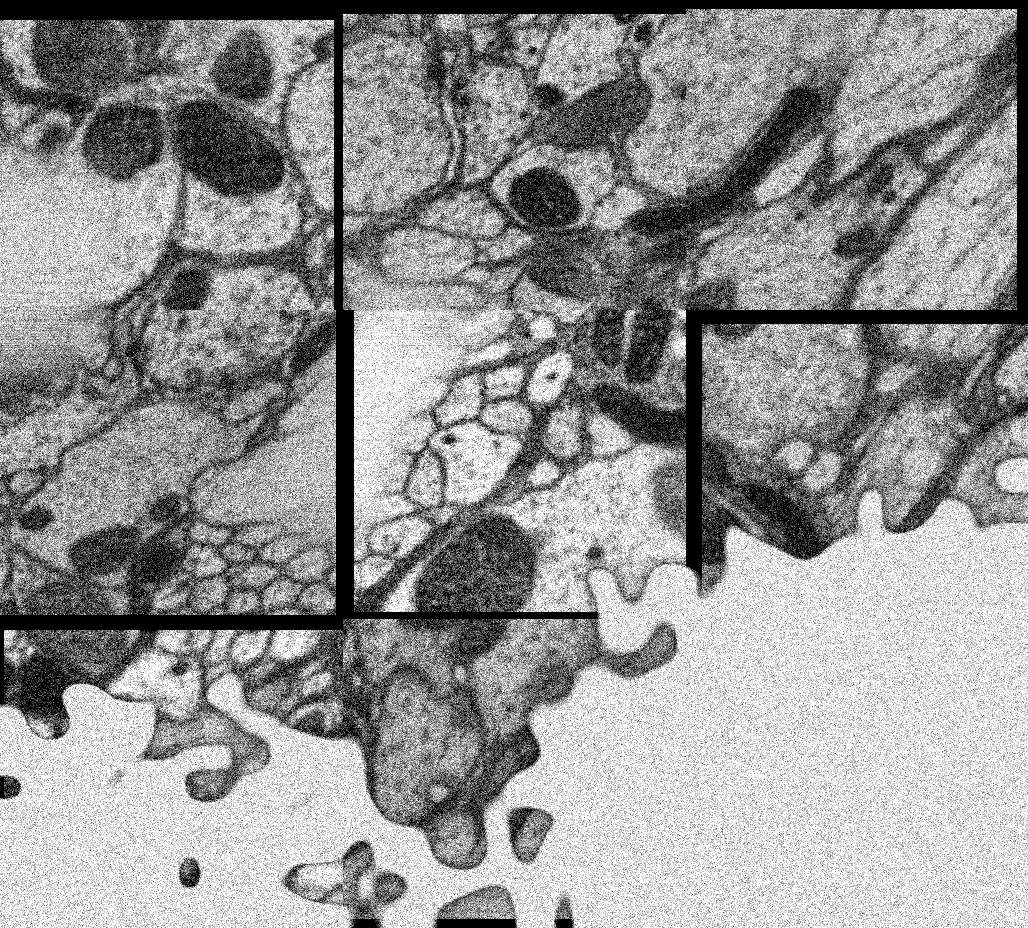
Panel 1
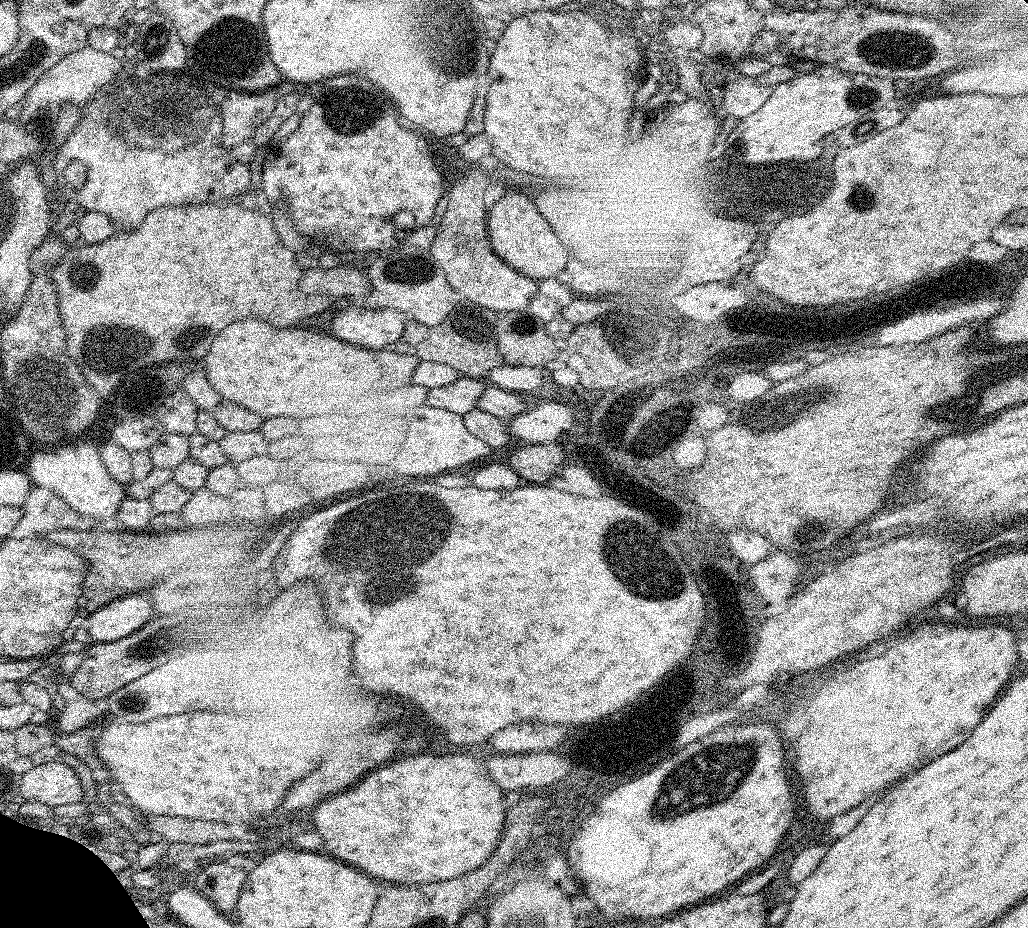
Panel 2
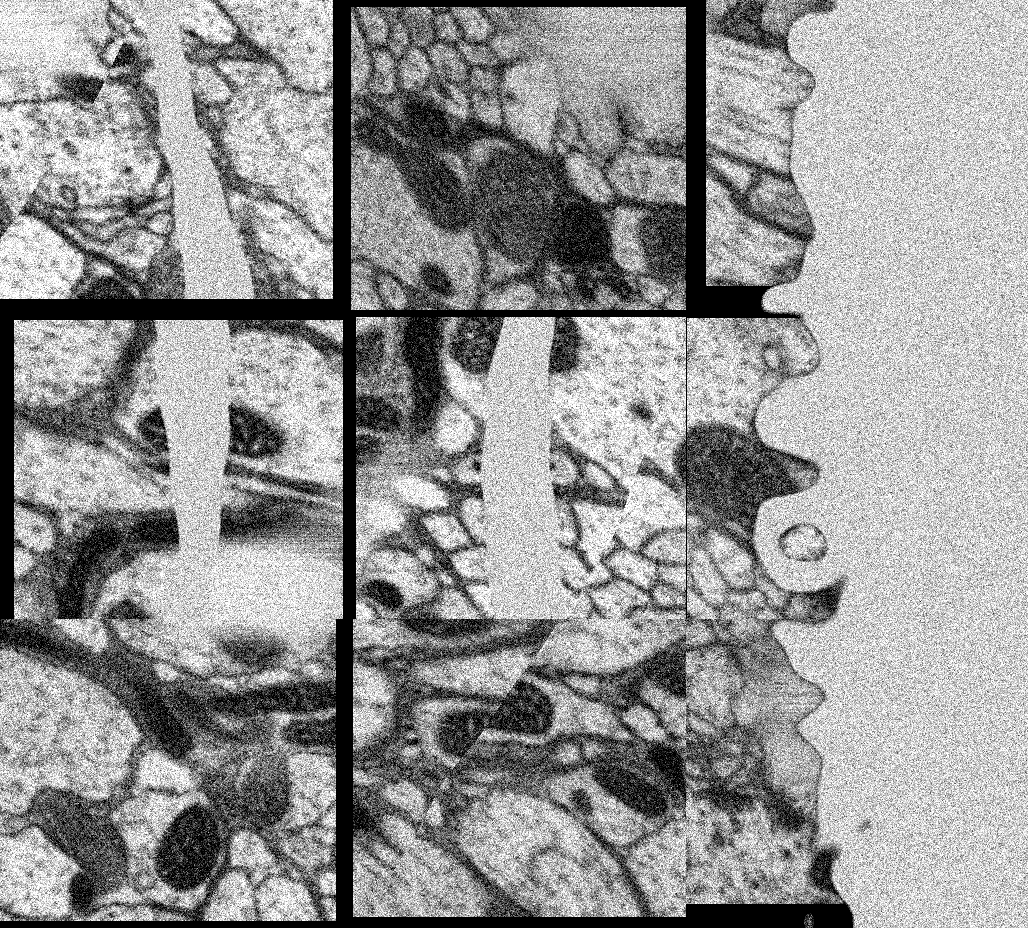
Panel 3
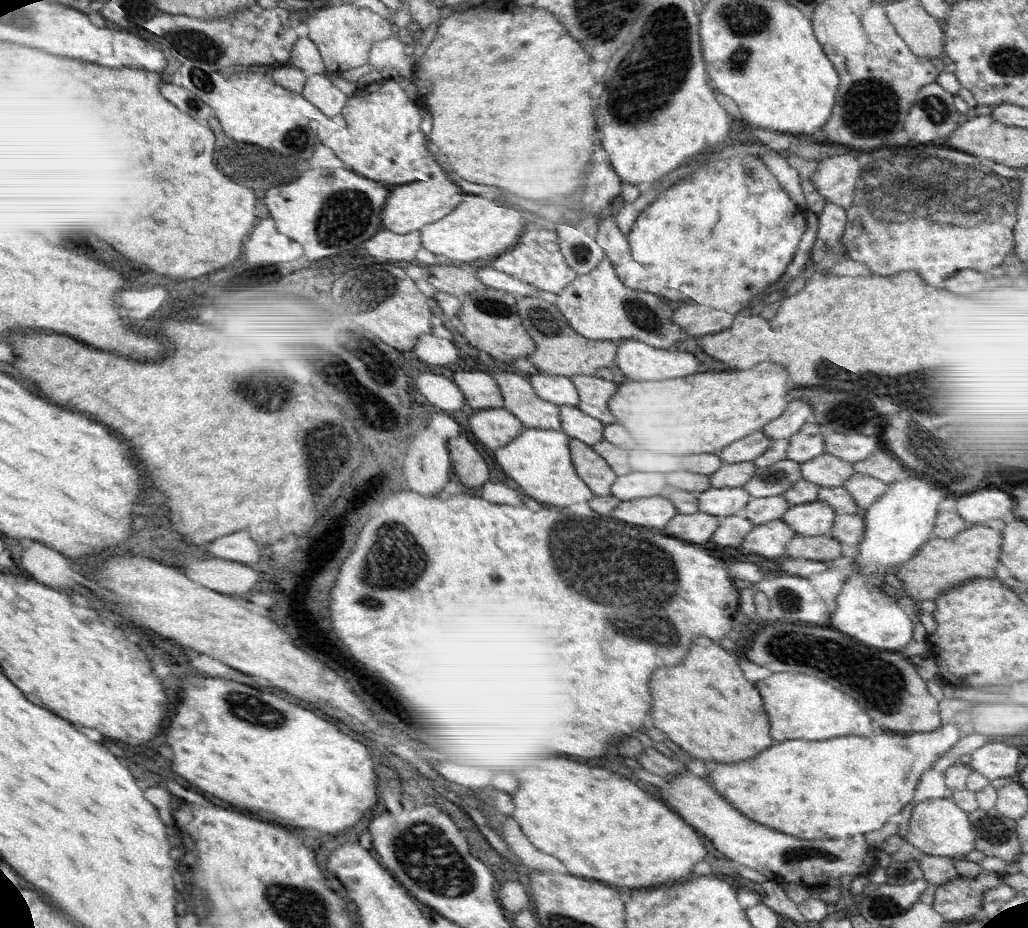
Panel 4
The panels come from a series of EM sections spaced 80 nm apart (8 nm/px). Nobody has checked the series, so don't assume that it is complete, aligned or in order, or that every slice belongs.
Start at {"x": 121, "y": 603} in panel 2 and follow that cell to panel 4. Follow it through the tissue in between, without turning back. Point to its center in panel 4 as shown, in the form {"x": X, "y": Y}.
{"x": 898, "y": 524}

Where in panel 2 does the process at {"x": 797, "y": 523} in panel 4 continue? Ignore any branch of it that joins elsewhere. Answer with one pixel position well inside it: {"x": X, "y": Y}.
{"x": 169, "y": 497}

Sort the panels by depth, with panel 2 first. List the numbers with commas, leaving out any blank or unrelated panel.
2, 1, 3, 4

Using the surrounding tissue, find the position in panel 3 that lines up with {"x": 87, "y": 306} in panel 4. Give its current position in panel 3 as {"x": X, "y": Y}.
{"x": 786, "y": 263}

